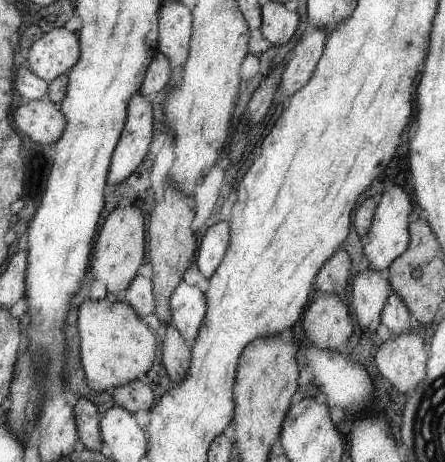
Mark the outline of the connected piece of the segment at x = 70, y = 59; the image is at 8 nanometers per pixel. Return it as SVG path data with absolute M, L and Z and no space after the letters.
M53 29L38 38L25 52L30 70L49 82L47 98L60 104L67 93L67 72L78 63L79 41L68 29Z

